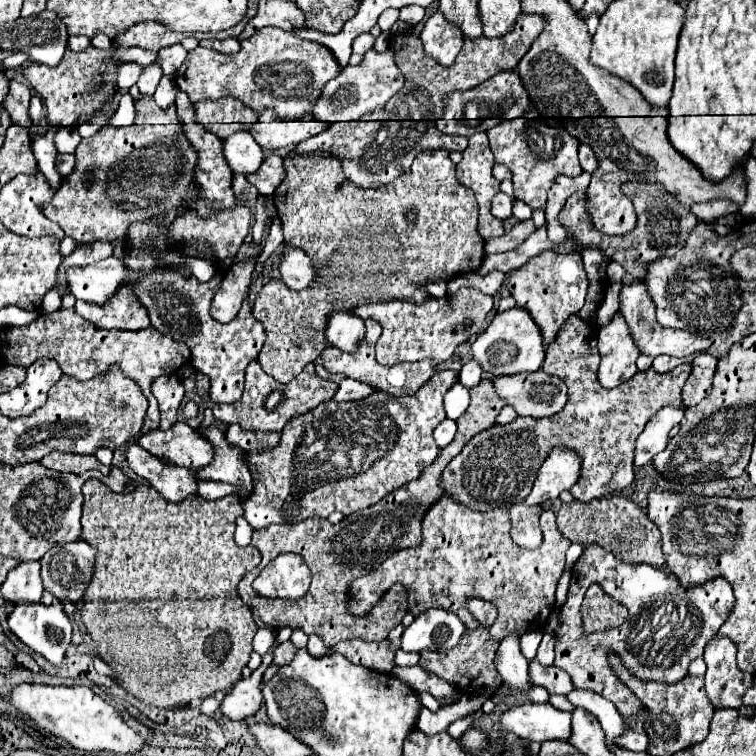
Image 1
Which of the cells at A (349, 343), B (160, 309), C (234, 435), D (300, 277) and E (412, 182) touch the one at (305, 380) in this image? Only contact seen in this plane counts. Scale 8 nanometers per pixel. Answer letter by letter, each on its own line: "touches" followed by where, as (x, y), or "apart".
A: apart
B: touches (243, 386)
C: touches (253, 430)
D: apart
E: touches (276, 379)

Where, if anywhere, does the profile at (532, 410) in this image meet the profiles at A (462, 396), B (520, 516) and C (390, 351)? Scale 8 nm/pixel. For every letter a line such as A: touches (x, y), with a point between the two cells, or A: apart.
A: apart
B: apart
C: apart

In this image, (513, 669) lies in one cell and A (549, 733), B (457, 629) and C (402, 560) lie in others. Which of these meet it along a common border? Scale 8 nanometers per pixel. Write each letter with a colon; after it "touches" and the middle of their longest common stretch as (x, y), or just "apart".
A: touches (538, 702)
B: apart
C: touches (509, 635)

